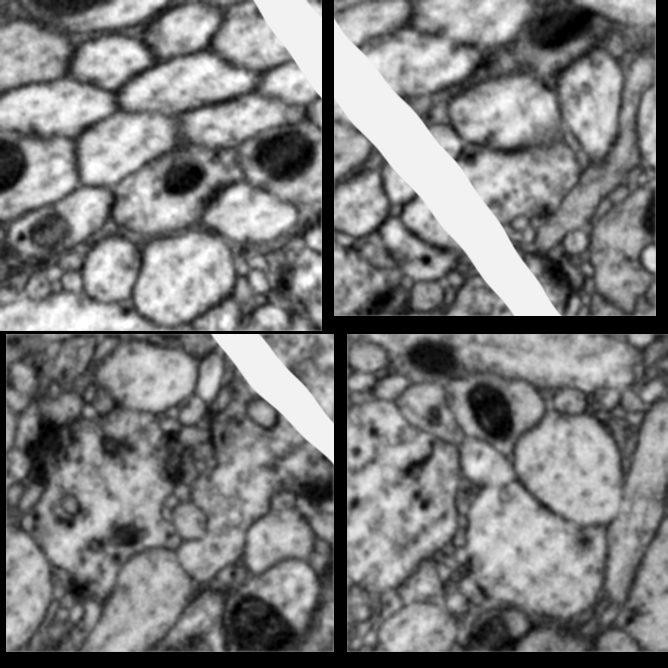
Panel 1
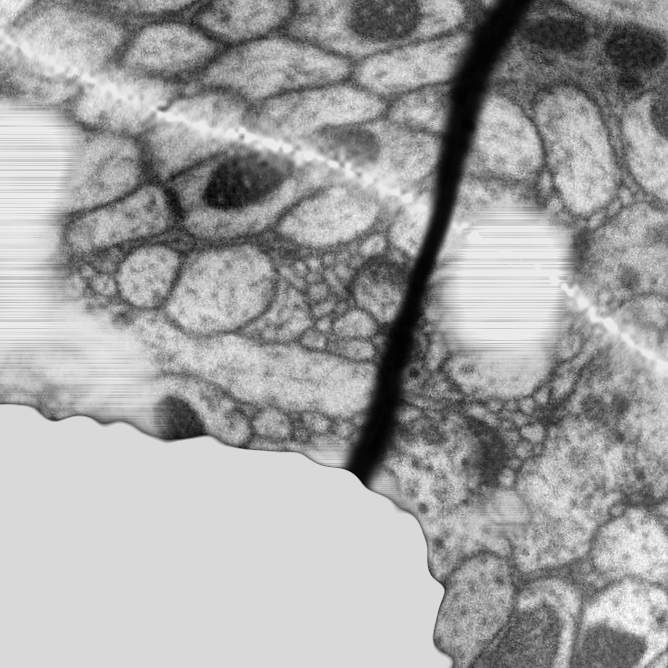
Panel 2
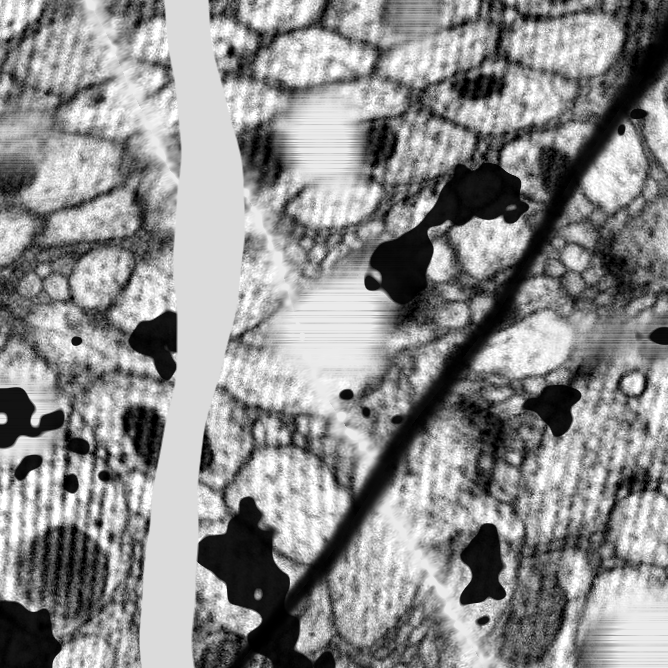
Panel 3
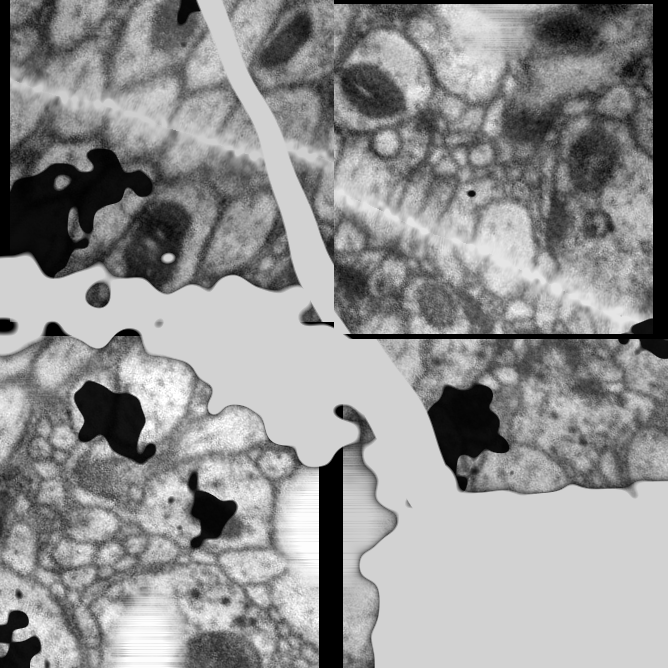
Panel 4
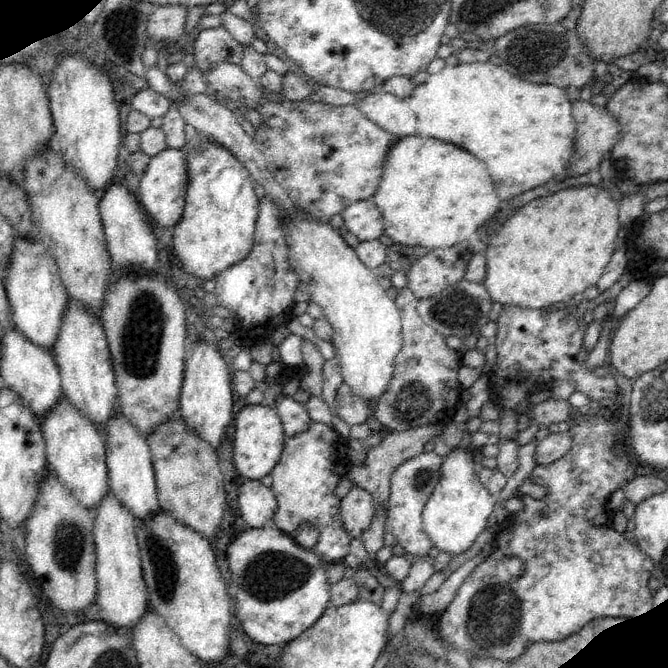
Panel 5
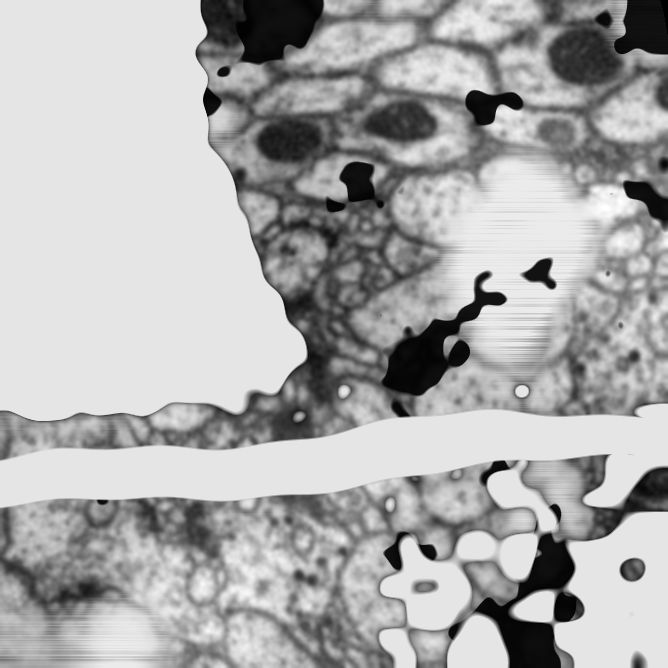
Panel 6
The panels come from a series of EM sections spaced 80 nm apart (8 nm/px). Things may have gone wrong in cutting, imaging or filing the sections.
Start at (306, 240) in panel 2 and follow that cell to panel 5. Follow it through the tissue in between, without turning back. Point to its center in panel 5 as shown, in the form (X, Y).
(207, 395)

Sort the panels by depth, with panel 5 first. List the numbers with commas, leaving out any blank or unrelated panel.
5, 4, 3, 2, 6, 1

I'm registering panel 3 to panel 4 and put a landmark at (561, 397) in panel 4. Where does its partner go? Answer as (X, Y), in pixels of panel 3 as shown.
(438, 467)

